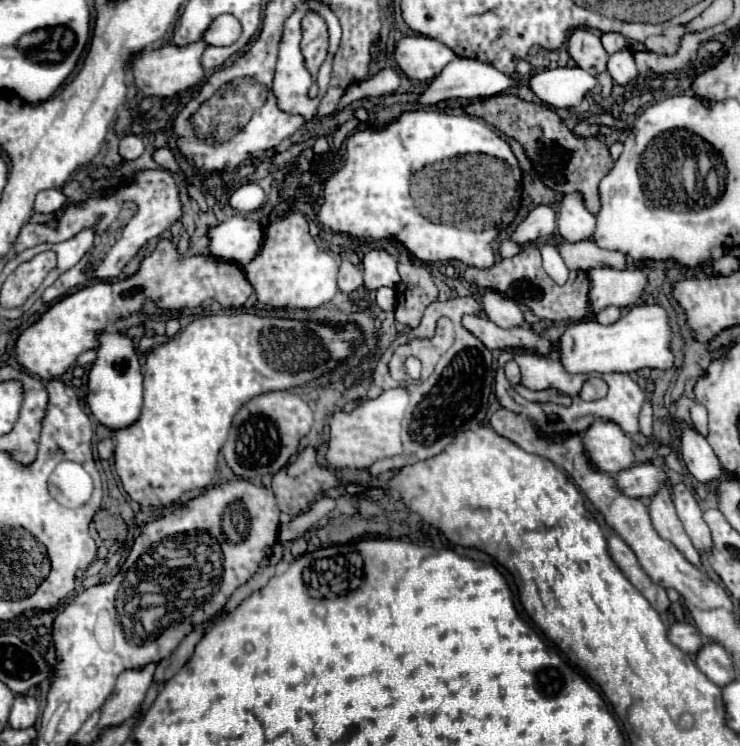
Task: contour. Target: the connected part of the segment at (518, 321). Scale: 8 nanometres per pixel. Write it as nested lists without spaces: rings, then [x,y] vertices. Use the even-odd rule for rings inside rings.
[[[487,290],[487,292],[481,296],[481,304],[483,304],[483,314],[485,314],[491,322],[495,322],[497,326],[501,326],[501,328],[521,326],[521,324],[525,322],[519,306],[517,306],[511,298],[505,298],[505,296],[499,294],[499,292]]]

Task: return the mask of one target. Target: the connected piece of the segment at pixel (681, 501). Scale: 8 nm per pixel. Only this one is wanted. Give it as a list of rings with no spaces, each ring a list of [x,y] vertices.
[[[685,484],[673,486],[673,502],[677,508],[677,516],[683,522],[683,528],[687,532],[687,536],[691,538],[691,542],[695,544],[695,548],[709,552],[713,548],[709,526],[703,520],[701,506],[697,504],[695,496],[687,490]]]

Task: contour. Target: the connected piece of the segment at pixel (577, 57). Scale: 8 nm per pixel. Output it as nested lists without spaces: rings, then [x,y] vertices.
[[[585,28],[573,30],[567,40],[567,50],[569,56],[575,60],[575,64],[585,72],[591,72],[591,76],[597,76],[607,70],[609,54],[601,46],[599,36],[595,32]]]

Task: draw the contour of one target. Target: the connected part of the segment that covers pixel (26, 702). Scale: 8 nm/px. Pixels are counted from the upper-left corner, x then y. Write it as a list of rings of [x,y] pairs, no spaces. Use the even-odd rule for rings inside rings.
[[[17,694],[13,708],[11,708],[11,716],[9,716],[9,726],[11,728],[29,728],[35,724],[39,714],[39,704],[35,698],[27,696],[27,694]]]

